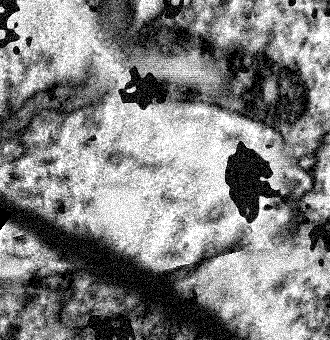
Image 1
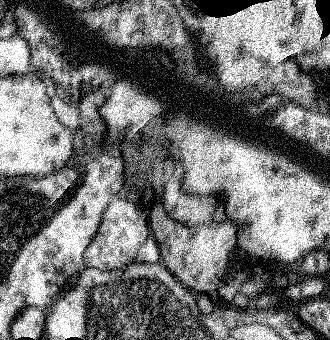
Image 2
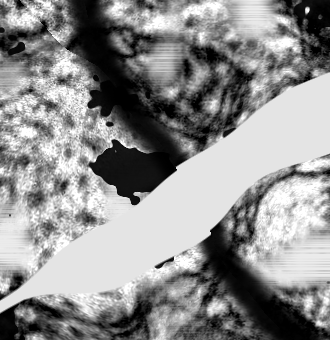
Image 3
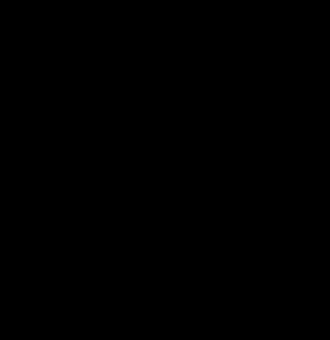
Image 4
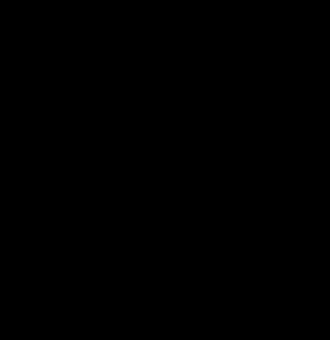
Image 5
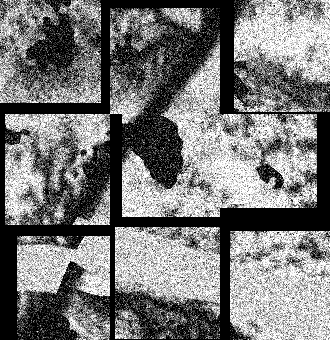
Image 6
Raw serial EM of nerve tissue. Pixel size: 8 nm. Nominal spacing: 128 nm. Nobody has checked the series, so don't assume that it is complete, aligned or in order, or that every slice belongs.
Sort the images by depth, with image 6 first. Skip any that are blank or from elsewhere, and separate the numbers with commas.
6, 1, 3, 2

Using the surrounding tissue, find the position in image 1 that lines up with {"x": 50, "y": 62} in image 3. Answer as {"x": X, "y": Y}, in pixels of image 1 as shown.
{"x": 36, "y": 129}

